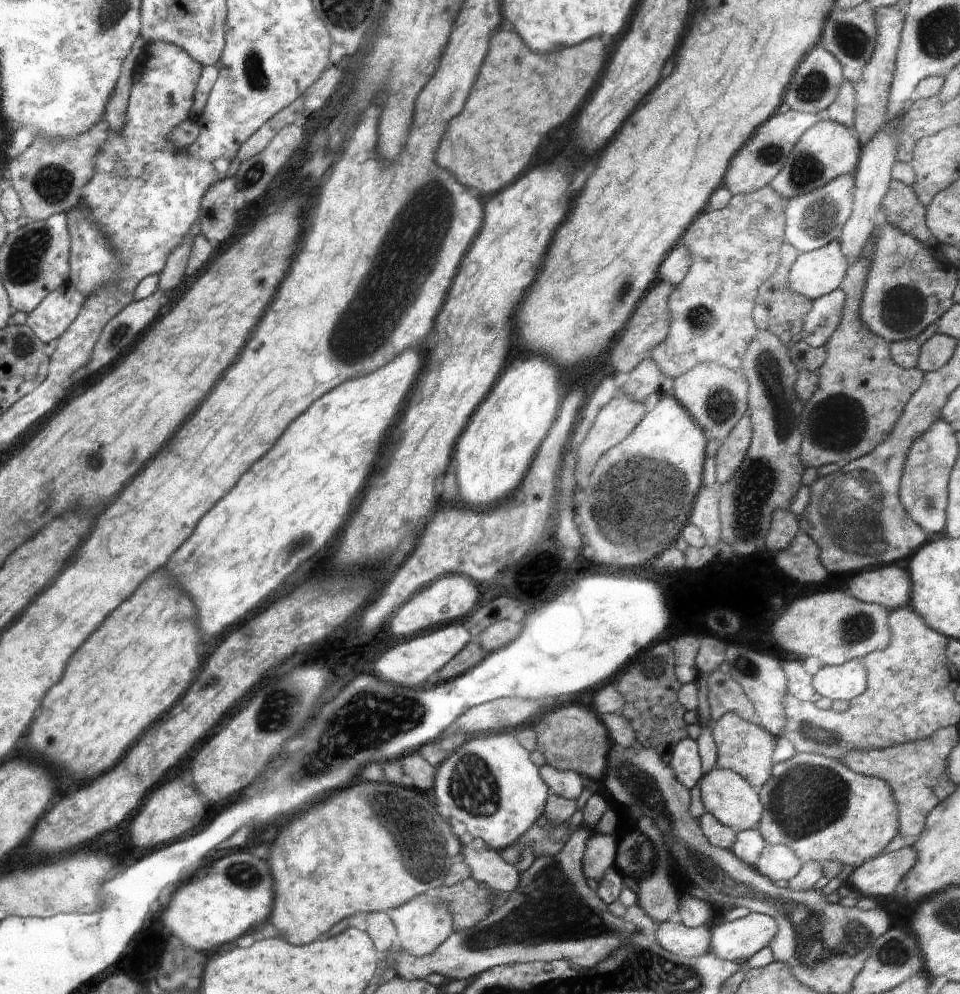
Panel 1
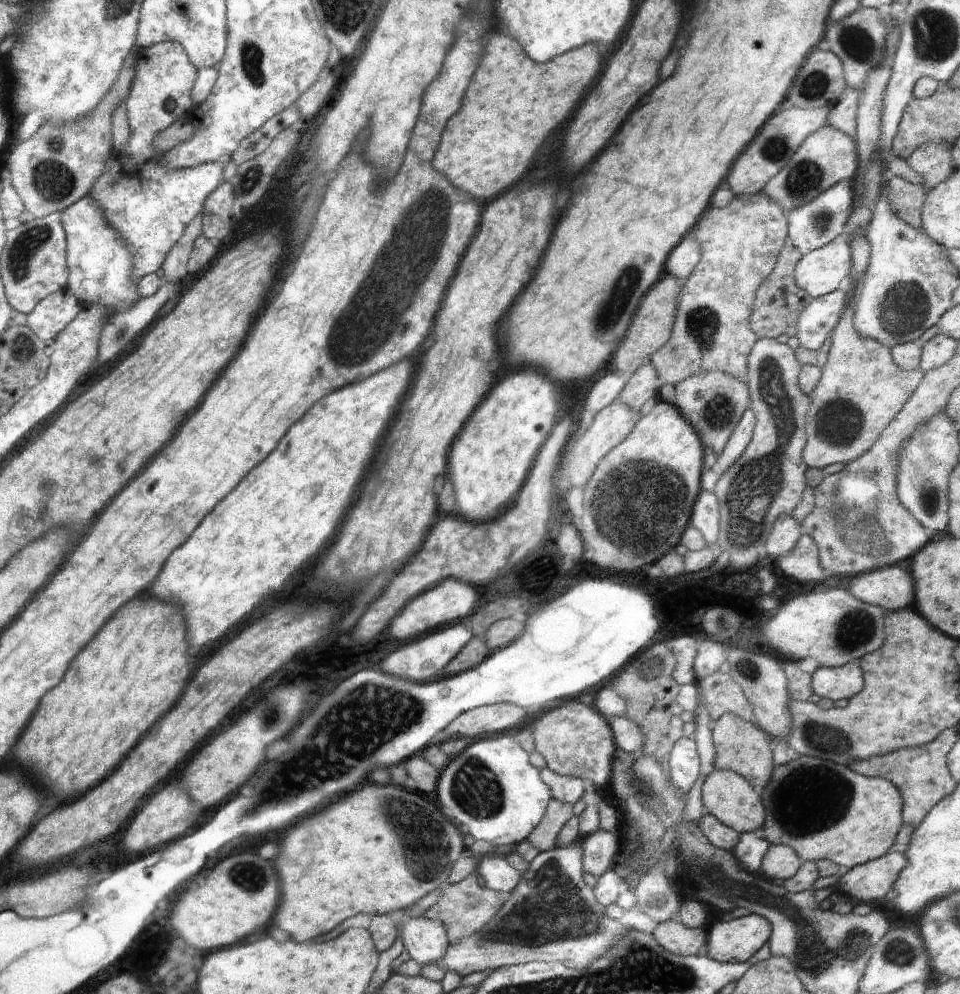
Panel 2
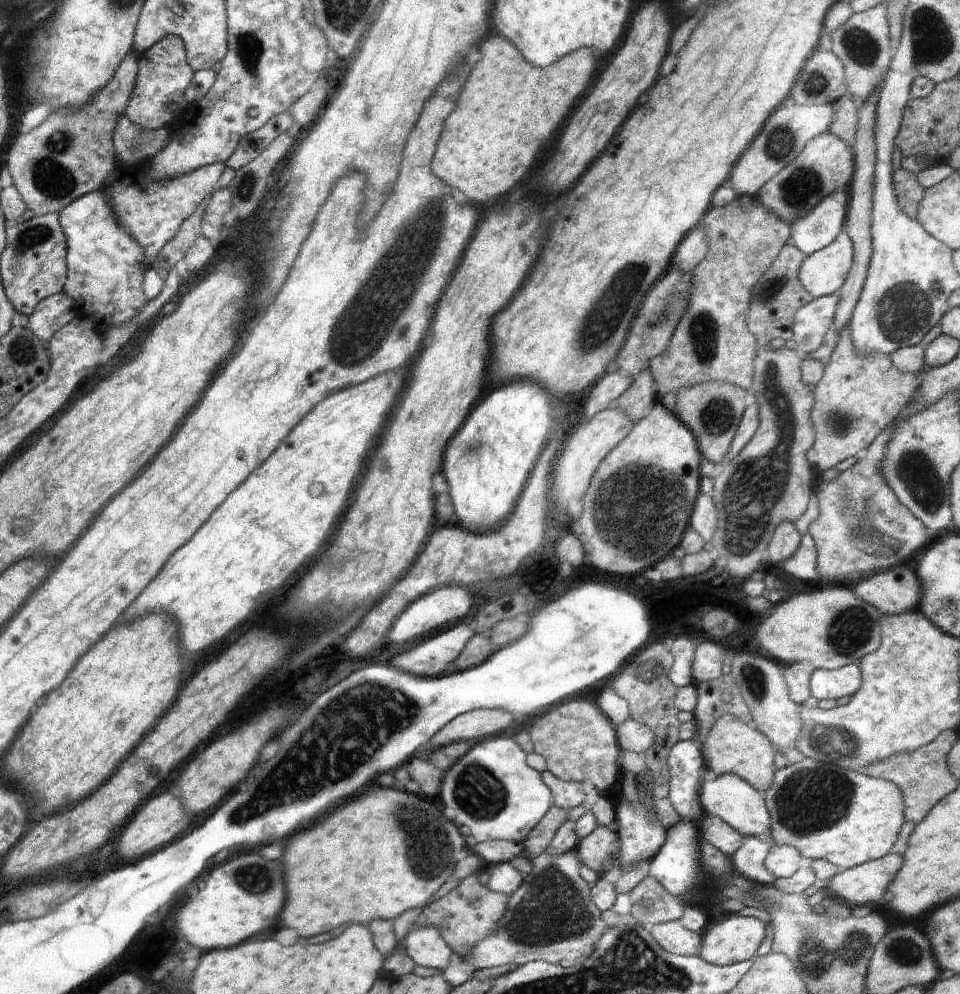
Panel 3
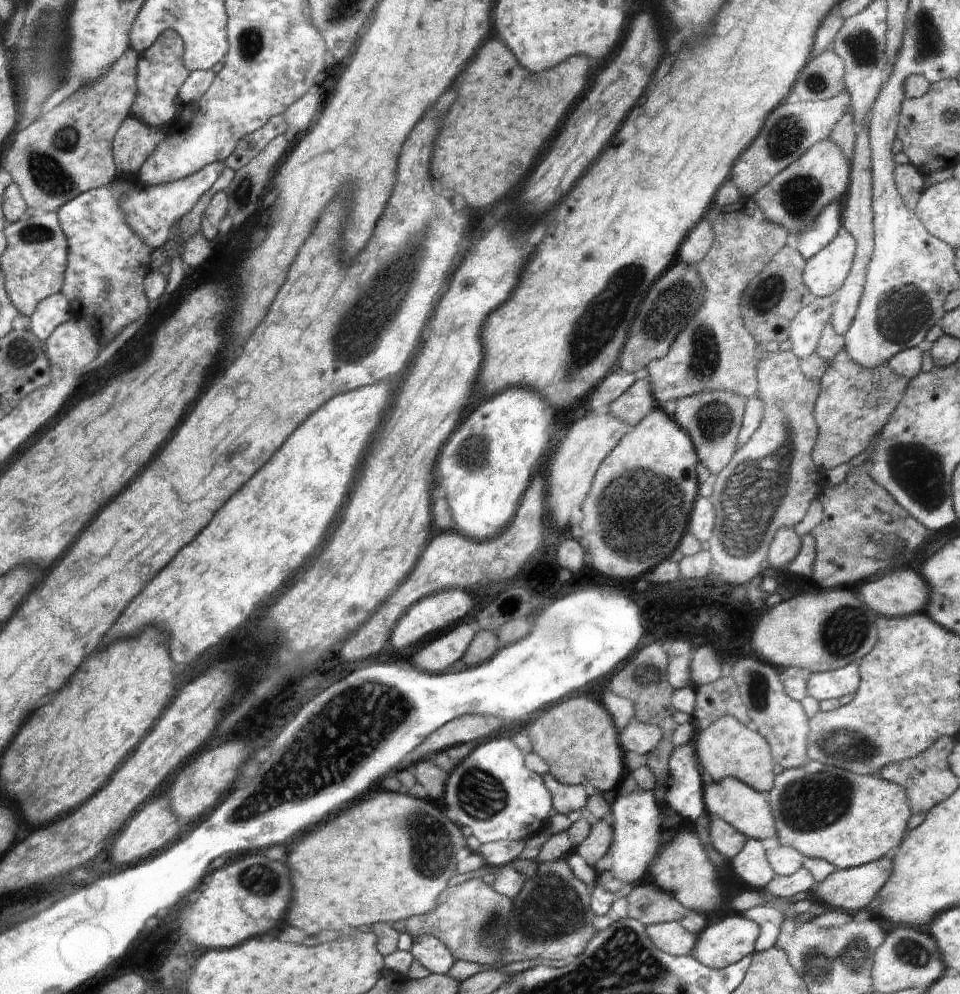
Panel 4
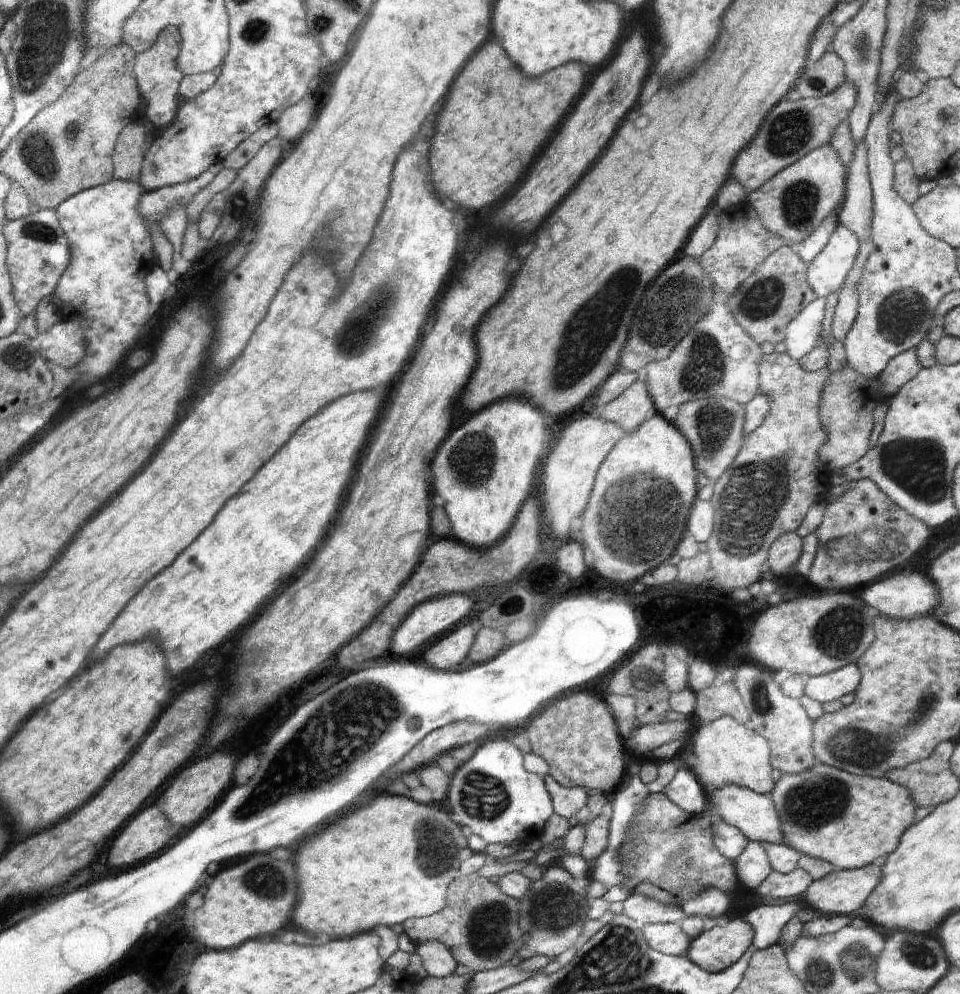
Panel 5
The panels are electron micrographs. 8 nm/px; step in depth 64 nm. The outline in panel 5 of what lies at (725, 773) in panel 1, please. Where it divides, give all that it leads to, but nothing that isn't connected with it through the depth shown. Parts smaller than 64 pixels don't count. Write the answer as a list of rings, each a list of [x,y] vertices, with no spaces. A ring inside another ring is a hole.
[[[726,785],[722,789],[707,792],[707,797],[710,798],[721,820],[738,827],[749,841],[784,843],[782,822],[773,802],[772,794],[758,794],[743,786]]]

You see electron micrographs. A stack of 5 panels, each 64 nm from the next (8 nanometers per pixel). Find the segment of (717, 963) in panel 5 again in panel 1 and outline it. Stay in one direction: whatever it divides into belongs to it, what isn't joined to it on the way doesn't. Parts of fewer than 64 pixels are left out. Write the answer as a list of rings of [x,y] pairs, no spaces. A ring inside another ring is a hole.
[[[748,912],[745,917],[711,925],[712,949],[718,958],[746,964],[760,949],[769,946],[777,934],[777,921],[771,916]]]

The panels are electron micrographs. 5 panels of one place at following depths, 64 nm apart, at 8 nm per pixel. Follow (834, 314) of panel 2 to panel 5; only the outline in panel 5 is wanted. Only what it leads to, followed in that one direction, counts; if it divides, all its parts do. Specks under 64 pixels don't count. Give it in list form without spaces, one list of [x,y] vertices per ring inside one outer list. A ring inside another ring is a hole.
[[[816,297],[788,323],[784,343],[791,357],[802,358],[817,345],[824,326],[825,304],[824,297]]]

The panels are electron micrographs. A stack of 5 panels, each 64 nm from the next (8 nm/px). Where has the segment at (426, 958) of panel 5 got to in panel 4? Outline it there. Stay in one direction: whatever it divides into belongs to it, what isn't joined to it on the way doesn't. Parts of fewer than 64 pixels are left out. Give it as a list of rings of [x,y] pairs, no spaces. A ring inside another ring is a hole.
[[[434,935],[415,936],[410,954],[431,973],[446,975],[455,962],[449,947]]]

